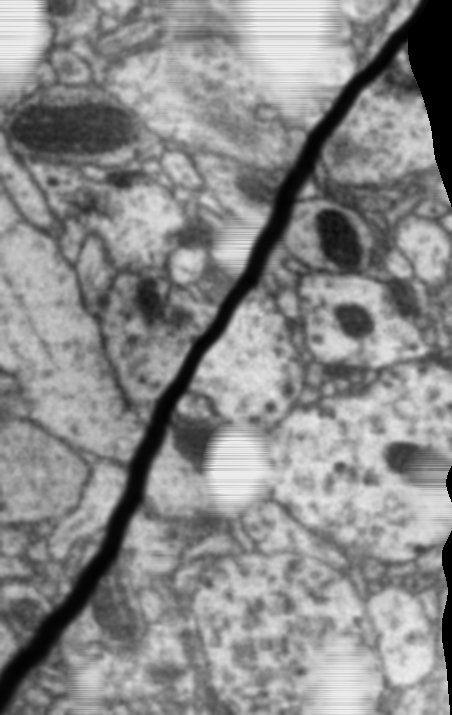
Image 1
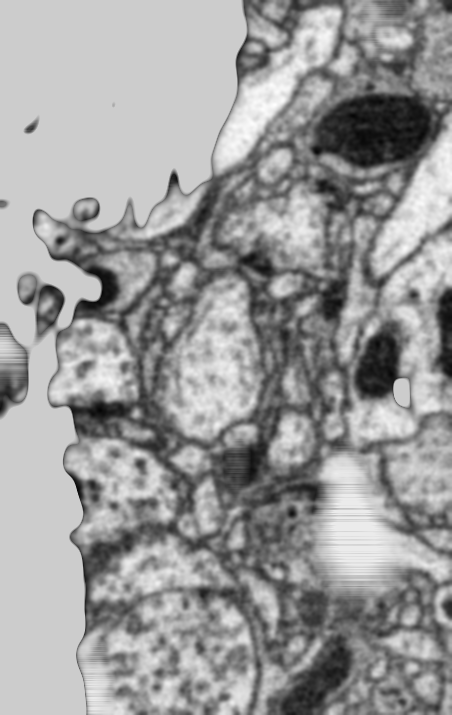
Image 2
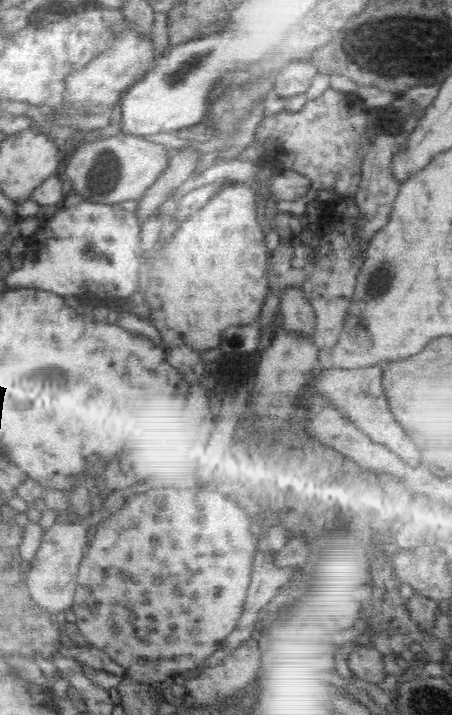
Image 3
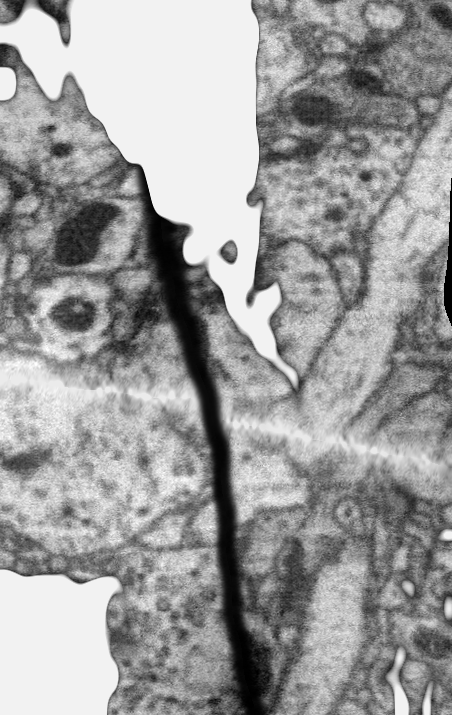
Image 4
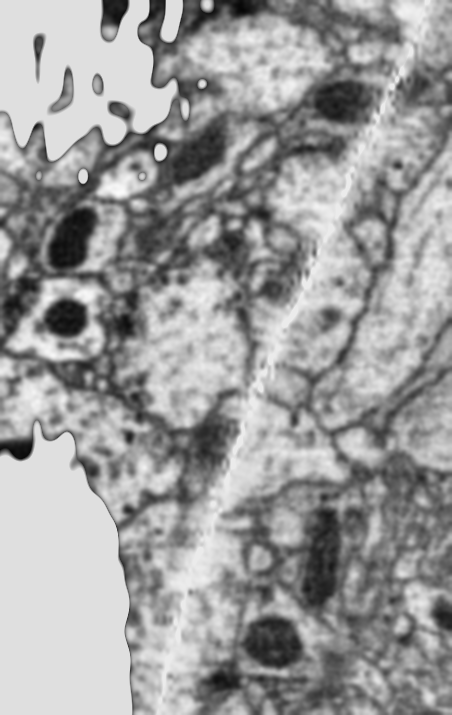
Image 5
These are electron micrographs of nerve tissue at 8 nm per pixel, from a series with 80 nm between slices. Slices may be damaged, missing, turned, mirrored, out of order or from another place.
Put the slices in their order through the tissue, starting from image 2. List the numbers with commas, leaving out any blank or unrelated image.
2, 3, 1, 5, 4

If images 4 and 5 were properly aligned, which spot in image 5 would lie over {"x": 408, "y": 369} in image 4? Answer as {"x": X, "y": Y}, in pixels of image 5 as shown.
{"x": 445, "y": 343}

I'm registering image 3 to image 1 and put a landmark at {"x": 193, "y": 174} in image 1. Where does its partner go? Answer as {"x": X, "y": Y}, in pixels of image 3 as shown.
{"x": 281, "y": 90}

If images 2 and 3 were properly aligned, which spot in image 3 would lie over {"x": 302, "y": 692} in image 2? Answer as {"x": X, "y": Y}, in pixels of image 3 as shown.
{"x": 286, "y": 606}

